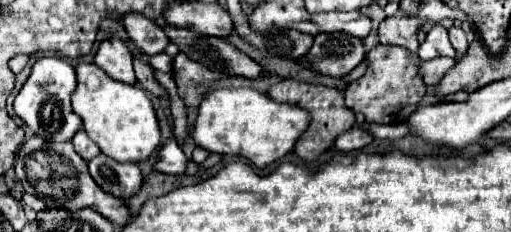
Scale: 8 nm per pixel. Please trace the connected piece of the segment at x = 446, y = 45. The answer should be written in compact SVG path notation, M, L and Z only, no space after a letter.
M435 24L429 32L425 42L419 46L419 58L421 60L431 60L437 56L455 56L455 48L451 46L449 38L447 38L447 30L439 24Z

